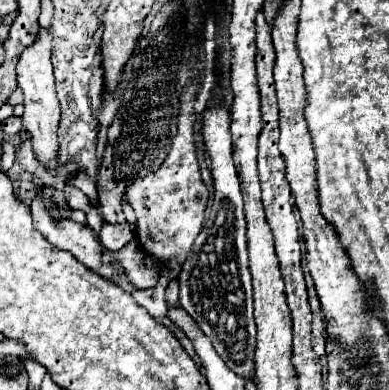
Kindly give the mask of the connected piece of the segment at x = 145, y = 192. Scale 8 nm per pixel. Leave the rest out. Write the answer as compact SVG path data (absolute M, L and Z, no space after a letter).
M191 81L183 87L181 95L181 113L179 113L179 131L173 139L171 151L163 165L145 175L143 179L135 179L131 185L127 185L127 201L131 203L135 215L137 215L137 243L141 249L157 259L159 263L179 261L183 263L187 259L187 253L191 253L191 245L195 237L201 231L201 221L205 215L209 191L201 181L197 157L195 157L195 111L193 101L195 93L199 89L197 81Z

